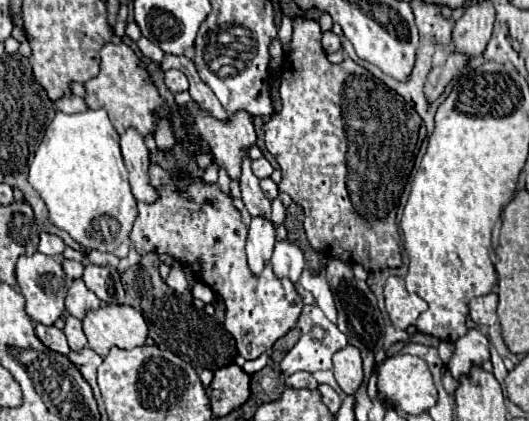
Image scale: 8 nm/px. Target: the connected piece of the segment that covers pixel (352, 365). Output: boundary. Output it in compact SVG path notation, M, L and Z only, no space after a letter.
M347 346L333 356L333 372L335 380L345 394L355 394L363 382L361 354L355 346Z

